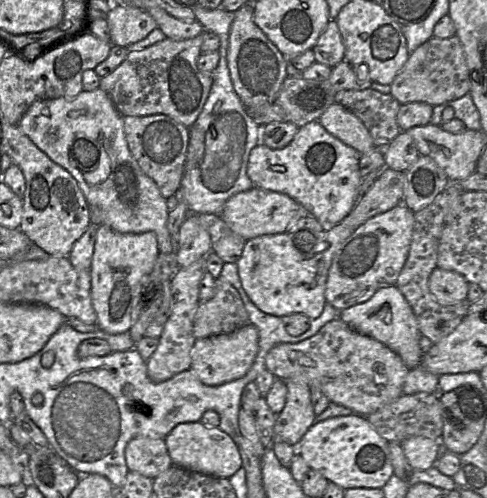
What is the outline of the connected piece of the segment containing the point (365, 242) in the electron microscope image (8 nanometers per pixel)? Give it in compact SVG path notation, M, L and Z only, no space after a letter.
M405 204L378 214L360 225L340 246L335 254L328 272L325 298L338 311L369 300L374 293L385 286L395 285L398 276L407 260L412 232L414 228L414 212Z

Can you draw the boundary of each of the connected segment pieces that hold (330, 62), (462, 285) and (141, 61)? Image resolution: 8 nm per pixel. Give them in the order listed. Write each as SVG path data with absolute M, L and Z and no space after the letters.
M330 20L312 48L315 61L330 68L344 60L344 44L338 25Z
M436 267L429 277L429 289L440 305L450 306L467 299L469 283L457 272Z
M204 32L186 40L166 37L143 50L131 51L114 71L100 79L99 87L108 94L123 117L165 114L189 128L201 113L213 82L212 73L202 72L197 67L203 41Z

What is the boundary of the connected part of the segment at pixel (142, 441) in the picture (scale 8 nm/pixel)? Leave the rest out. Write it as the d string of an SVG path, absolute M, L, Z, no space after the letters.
M150 437L130 440L125 448L125 460L129 471L153 480L173 466L165 440Z

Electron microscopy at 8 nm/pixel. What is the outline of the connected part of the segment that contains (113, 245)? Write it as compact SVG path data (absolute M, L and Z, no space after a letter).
M105 224L97 226L90 283L99 330L111 335L129 332L139 311L138 282L153 270L159 252L154 232L119 233Z

